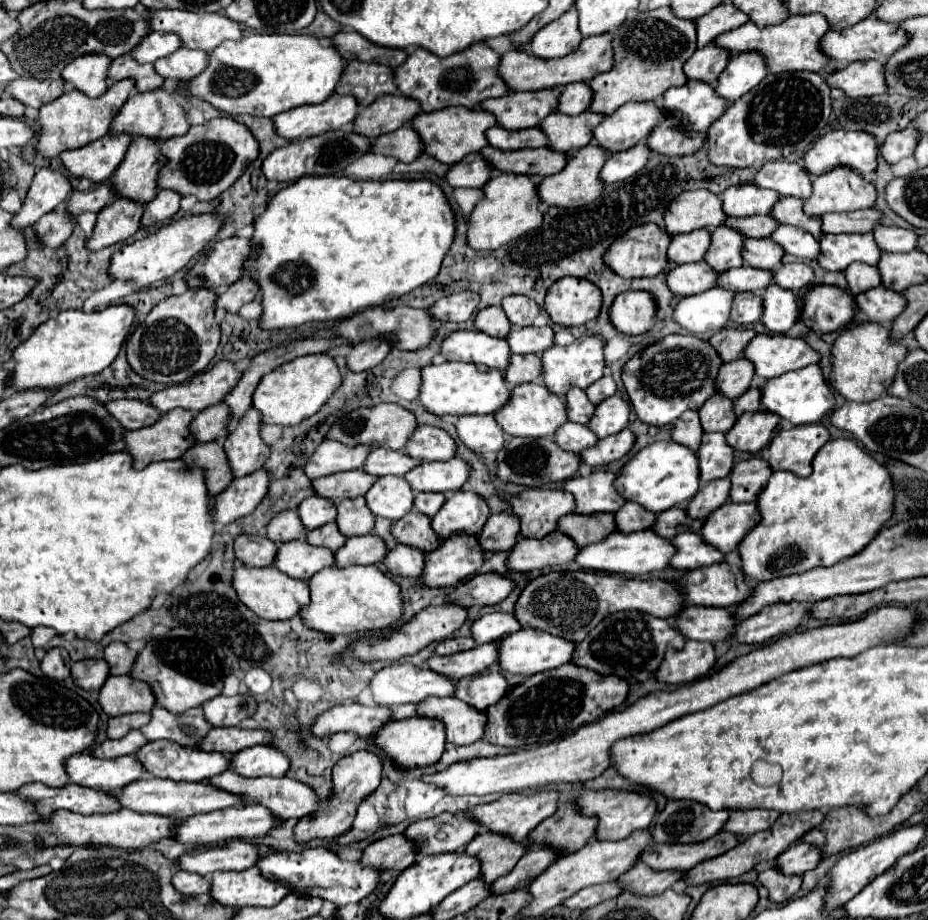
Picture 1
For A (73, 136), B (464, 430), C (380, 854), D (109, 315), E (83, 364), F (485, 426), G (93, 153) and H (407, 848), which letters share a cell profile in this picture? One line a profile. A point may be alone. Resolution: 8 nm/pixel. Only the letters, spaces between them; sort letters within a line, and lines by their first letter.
A
B F
C H
D E
G

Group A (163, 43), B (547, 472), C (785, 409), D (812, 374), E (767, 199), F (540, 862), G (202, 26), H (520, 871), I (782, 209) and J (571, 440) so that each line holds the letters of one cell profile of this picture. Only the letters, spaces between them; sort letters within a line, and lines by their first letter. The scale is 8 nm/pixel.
A
B
C D
E
F H
G
I
J

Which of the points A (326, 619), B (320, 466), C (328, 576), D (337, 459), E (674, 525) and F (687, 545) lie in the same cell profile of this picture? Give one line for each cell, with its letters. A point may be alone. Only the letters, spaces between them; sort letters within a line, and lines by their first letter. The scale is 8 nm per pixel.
A C
B D
E
F

